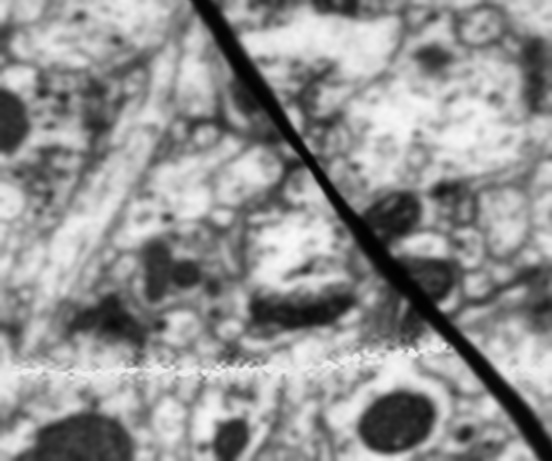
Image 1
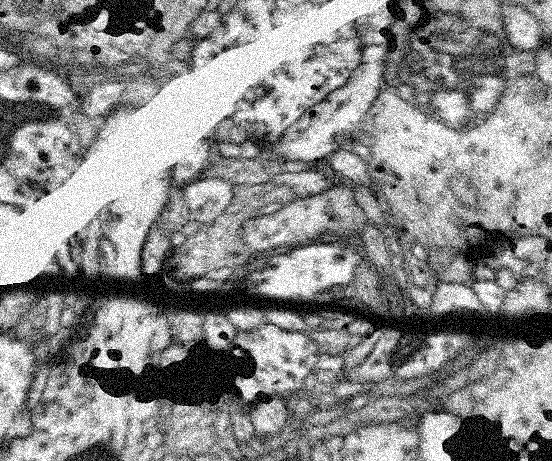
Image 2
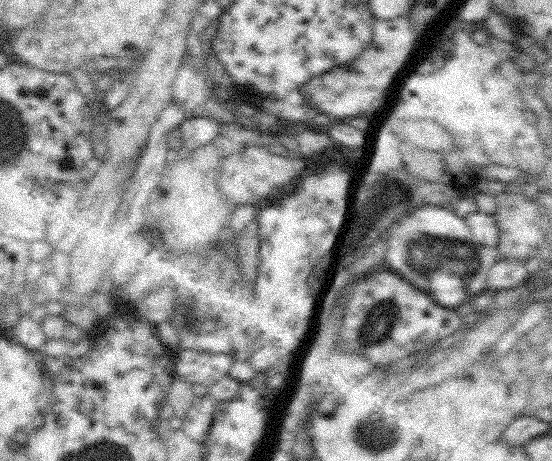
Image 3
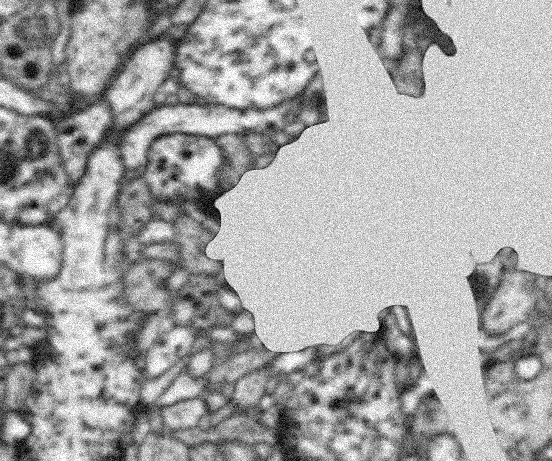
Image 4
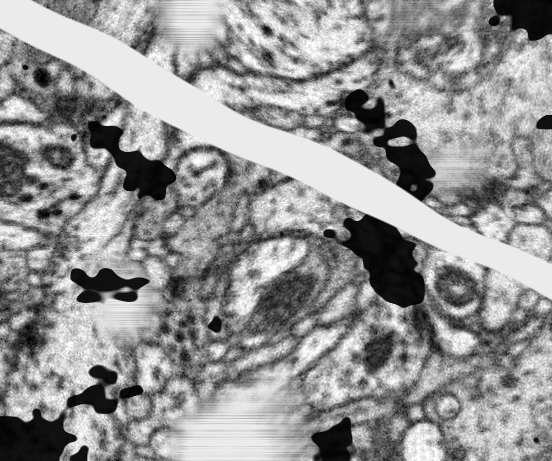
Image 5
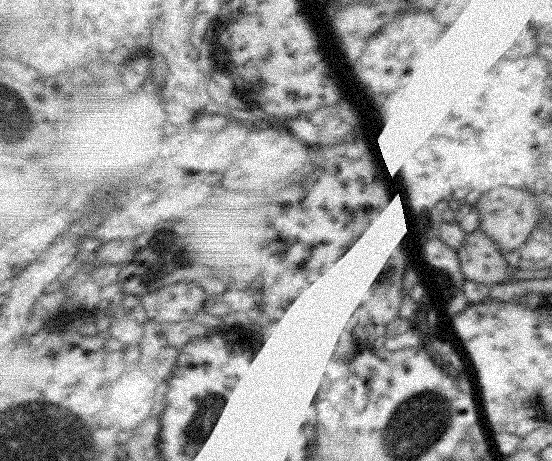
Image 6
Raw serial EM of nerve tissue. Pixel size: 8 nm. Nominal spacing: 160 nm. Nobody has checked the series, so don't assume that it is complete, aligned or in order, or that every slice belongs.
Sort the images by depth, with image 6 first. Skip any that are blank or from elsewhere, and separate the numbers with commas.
6, 1, 3, 2, 5, 4

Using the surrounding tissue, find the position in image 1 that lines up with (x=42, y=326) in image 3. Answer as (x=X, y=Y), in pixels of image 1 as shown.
(x=18, y=315)

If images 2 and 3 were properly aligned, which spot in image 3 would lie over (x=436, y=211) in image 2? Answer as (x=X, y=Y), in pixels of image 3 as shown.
(x=408, y=156)

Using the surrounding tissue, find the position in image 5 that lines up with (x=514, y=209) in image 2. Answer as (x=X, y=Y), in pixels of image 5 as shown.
(x=515, y=153)

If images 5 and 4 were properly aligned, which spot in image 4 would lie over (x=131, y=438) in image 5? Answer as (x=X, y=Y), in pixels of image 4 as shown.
(x=141, y=418)

